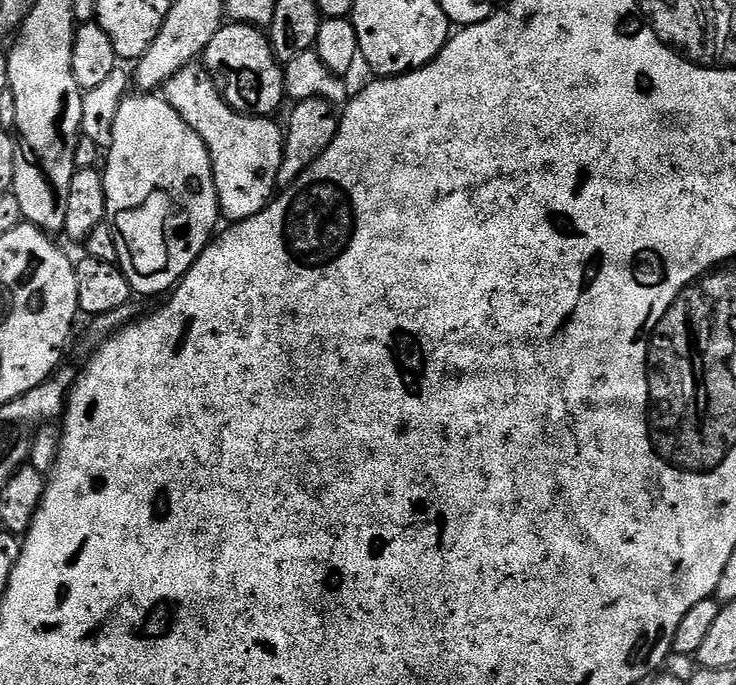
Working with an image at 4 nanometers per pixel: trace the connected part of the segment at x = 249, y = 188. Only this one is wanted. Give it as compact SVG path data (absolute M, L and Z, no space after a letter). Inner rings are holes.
M193 62L178 70L162 89L164 99L182 114L190 126L206 142L212 159L214 186L220 203L220 214L225 221L235 222L254 218L272 203L278 192L276 179L284 157L285 129L266 116L244 116L234 111L216 89L207 68Z

